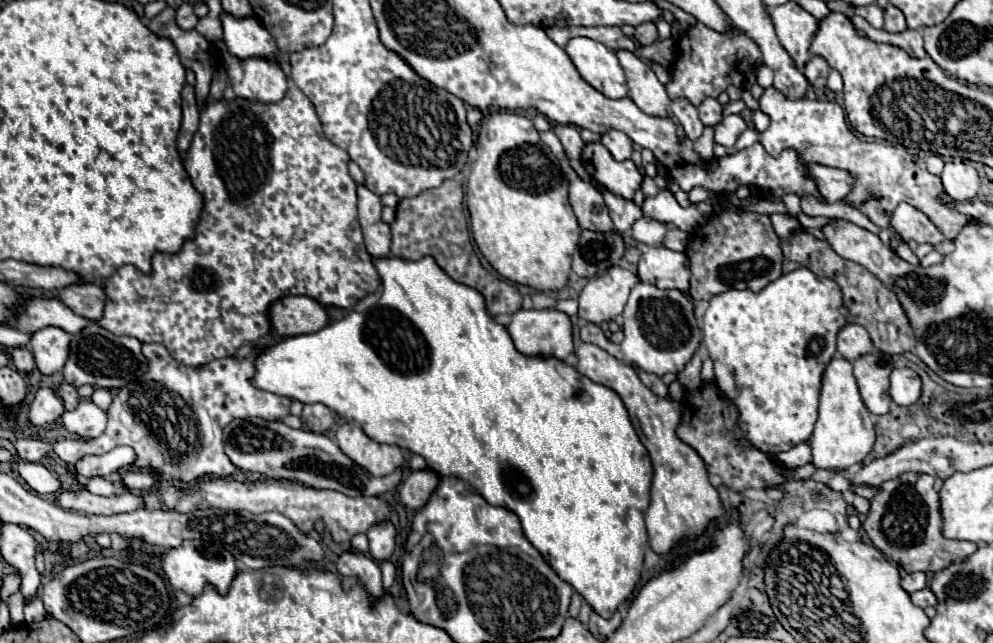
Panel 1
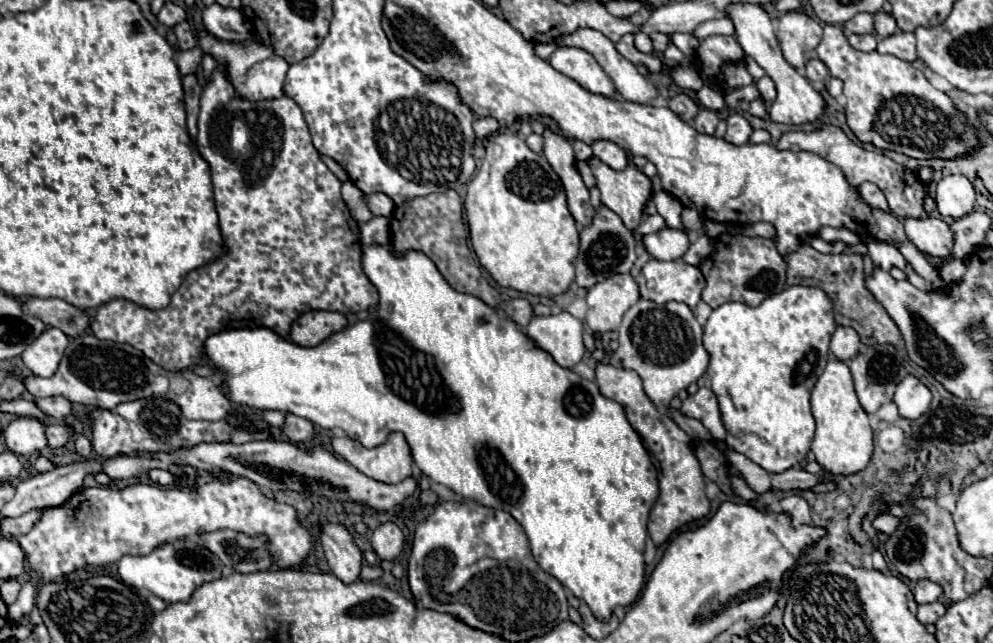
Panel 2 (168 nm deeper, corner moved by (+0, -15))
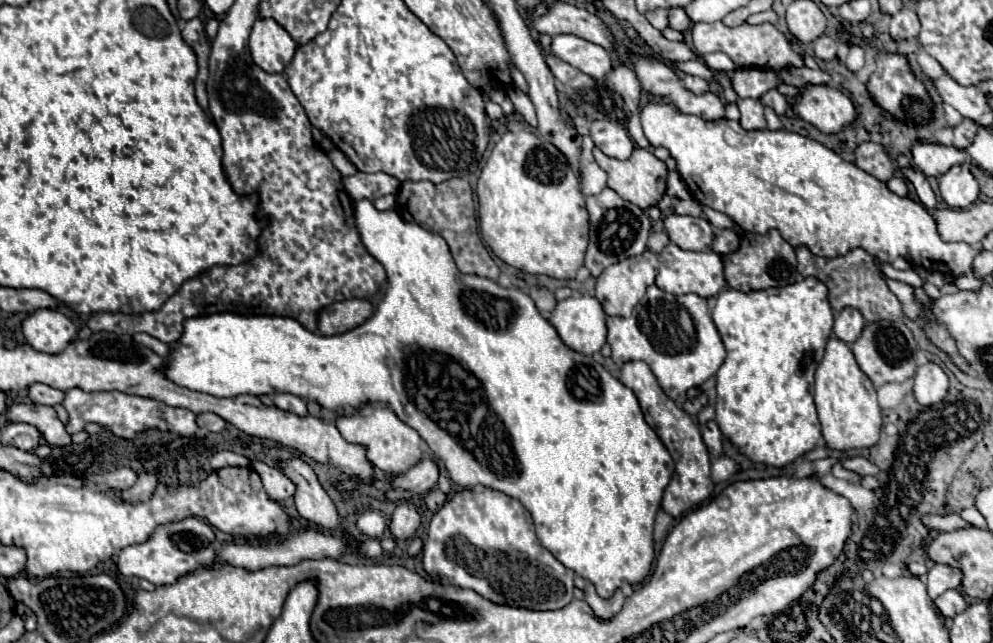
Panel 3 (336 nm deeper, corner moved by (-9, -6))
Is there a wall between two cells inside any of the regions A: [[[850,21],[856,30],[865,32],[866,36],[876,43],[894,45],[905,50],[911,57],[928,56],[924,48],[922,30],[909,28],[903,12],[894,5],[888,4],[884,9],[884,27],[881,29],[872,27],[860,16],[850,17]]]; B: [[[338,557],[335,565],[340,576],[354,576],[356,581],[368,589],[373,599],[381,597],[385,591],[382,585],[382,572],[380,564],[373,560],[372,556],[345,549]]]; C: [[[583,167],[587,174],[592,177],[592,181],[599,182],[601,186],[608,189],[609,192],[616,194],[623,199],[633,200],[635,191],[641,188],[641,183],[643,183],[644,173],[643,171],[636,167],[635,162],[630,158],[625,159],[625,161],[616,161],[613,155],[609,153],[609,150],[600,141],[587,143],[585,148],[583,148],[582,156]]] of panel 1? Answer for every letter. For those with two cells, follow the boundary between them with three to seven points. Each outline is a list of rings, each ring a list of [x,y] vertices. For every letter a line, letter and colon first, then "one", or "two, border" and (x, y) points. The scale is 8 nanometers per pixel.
A: two, border (881, 28), (888, 32), (898, 32), (907, 28)
B: one
C: one

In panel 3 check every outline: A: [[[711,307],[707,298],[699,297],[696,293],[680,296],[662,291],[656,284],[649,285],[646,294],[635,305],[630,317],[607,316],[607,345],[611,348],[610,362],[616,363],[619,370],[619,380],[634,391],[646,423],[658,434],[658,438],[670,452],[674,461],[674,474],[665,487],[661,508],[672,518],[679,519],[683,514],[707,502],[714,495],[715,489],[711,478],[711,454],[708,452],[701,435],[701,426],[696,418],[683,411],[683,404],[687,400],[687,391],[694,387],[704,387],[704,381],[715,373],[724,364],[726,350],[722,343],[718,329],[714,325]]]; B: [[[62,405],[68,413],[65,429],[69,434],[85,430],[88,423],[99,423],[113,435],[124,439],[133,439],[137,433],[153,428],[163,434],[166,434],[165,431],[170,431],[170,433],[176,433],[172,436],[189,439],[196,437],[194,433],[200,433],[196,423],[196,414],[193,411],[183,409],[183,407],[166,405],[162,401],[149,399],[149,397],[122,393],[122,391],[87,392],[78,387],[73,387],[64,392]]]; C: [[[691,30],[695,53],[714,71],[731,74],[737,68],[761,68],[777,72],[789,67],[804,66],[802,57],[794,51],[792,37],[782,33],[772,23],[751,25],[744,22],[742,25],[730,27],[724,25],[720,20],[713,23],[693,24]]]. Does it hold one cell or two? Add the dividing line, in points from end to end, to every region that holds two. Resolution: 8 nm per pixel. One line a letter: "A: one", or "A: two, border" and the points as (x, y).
A: two, border (618, 369), (630, 360), (642, 360), (649, 367), (661, 388), (681, 407)
B: one
C: two, border (700, 57), (708, 52), (721, 51), (737, 67)

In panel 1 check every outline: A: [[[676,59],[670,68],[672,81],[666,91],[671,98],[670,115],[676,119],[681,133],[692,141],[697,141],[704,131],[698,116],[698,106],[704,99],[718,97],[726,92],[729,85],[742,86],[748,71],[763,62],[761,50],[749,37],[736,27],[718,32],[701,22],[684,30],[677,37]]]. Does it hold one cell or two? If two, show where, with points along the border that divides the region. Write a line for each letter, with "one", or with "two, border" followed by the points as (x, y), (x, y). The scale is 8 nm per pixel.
A: two, border (671, 100), (684, 96), (697, 106)

